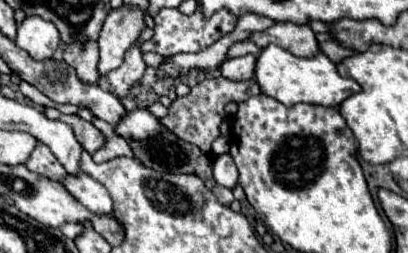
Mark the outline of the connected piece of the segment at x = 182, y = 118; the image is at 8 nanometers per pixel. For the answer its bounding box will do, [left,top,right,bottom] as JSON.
[160,77,258,153]

